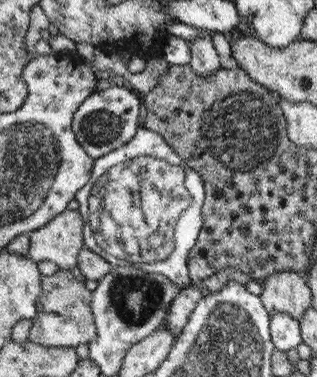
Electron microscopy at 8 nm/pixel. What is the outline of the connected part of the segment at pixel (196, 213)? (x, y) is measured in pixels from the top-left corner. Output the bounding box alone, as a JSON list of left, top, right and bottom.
[130,169,204,289]

